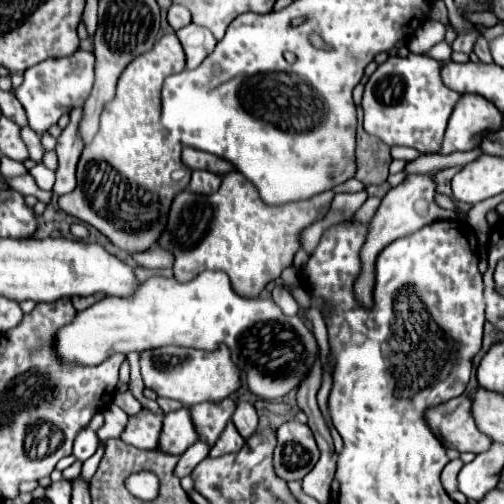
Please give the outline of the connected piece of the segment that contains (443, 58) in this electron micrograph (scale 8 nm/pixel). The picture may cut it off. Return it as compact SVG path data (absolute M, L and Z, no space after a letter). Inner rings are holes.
M440 42L436 46L432 46L428 52L424 52L426 56L432 56L434 60L438 62L448 62L450 60L450 54L452 54L452 48L446 44L446 42Z

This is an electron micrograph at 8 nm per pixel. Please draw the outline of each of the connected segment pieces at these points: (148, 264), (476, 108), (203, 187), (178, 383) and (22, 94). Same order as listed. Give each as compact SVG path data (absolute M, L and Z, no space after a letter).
M150 248L146 252L140 252L140 254L132 254L132 258L144 266L144 268L172 268L174 264L174 256L170 256L170 252L166 252L164 248Z
M462 94L450 114L440 154L446 156L452 152L474 150L490 132L488 128L500 126L502 112L498 112L494 104L490 104L486 98L478 94Z
M196 170L192 172L192 180L190 180L190 190L192 192L198 192L198 194L210 194L210 192L216 192L218 186L220 186L220 176L212 174L212 172L206 172L206 170Z
M224 344L214 352L198 348L182 348L182 346L164 346L146 350L140 354L140 366L146 388L154 390L158 396L178 400L184 406L194 406L200 402L218 404L218 400L224 400L242 386L240 372L232 362L230 350L226 350Z
M78 50L72 56L66 56L66 66L64 58L50 58L44 60L42 64L36 64L34 68L28 68L24 72L24 82L16 92L16 98L24 106L28 114L30 128L40 134L48 130L52 124L58 122L58 118L72 108L80 108L84 104L84 98L90 94L94 84L94 54Z

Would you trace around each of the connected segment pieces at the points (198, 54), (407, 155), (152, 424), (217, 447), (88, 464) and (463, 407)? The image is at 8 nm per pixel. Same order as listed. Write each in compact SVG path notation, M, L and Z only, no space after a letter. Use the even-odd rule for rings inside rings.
M188 24L186 28L176 32L178 40L182 42L182 48L186 52L186 66L188 68L198 68L202 64L202 60L214 52L216 48L216 38L198 24Z
M394 146L392 148L392 158L402 158L402 160L416 160L418 156L422 156L416 148L408 148L408 146Z
M142 408L138 412L138 416L130 416L130 422L120 438L126 444L132 444L140 450L154 450L158 446L162 420L164 420L162 414L150 412L148 408Z
M230 422L226 426L226 430L222 432L222 436L218 438L218 442L212 446L210 456L222 456L228 452L238 452L238 446L242 446L242 444L244 444L244 438L234 428L234 422Z
M101 441L95 454L83 463L81 474L86 480L86 482L90 482L92 476L95 474L99 463L103 457L104 449L105 444Z
M466 394L452 398L444 404L432 406L426 410L424 418L430 430L442 440L446 448L454 448L458 452L474 452L480 454L490 448L490 438L476 428L472 418L472 402Z

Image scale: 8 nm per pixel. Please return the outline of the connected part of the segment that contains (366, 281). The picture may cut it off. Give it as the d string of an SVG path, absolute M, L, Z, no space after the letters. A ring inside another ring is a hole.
M410 174L406 178L406 182L402 182L400 186L392 188L384 198L382 204L378 206L374 218L368 222L368 234L360 252L360 260L362 260L362 272L358 274L356 282L354 282L354 296L358 300L358 304L362 304L362 308L372 308L372 290L374 290L374 264L378 254L382 252L384 246L388 246L390 242L404 238L408 234L418 232L422 226L434 222L434 220L450 220L456 218L454 212L448 212L444 208L440 208L434 202L434 194L436 194L436 182L432 176L428 174Z

